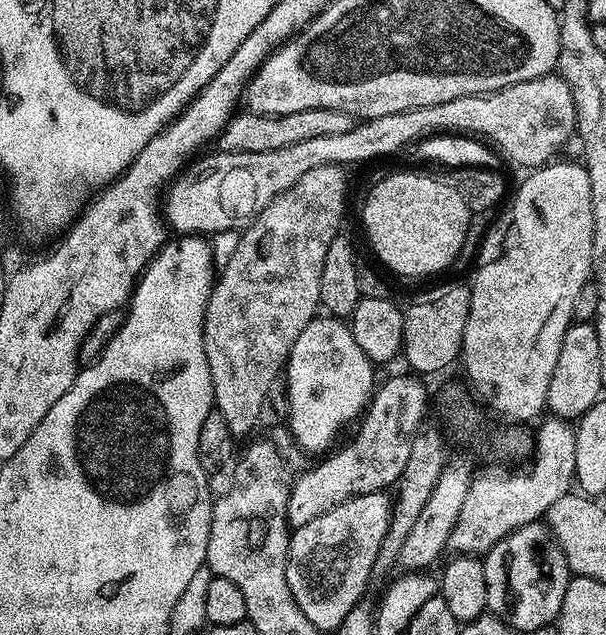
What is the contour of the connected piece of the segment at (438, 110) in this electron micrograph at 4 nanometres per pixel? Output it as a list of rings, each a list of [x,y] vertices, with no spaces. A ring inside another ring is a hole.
[[[557,73],[542,75],[533,81],[521,81],[505,89],[490,91],[484,95],[462,95],[453,97],[453,101],[441,101],[441,105],[421,105],[401,113],[389,113],[385,117],[364,119],[356,122],[349,133],[336,133],[330,137],[312,137],[310,141],[297,141],[297,145],[285,145],[285,149],[273,149],[269,153],[229,153],[219,151],[215,155],[204,154],[187,166],[171,180],[161,203],[166,226],[179,235],[198,235],[212,237],[218,231],[231,231],[234,227],[246,228],[252,219],[256,219],[285,189],[301,179],[309,169],[317,165],[348,165],[347,163],[367,163],[370,159],[383,159],[386,155],[395,155],[402,147],[410,148],[434,135],[466,135],[486,141],[502,158],[516,163],[523,169],[544,166],[556,158],[555,155],[567,142],[572,142],[576,134],[575,102],[569,85]]]

